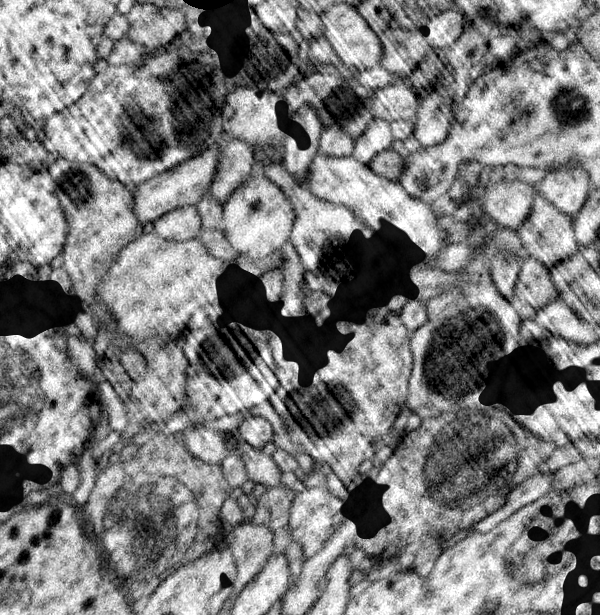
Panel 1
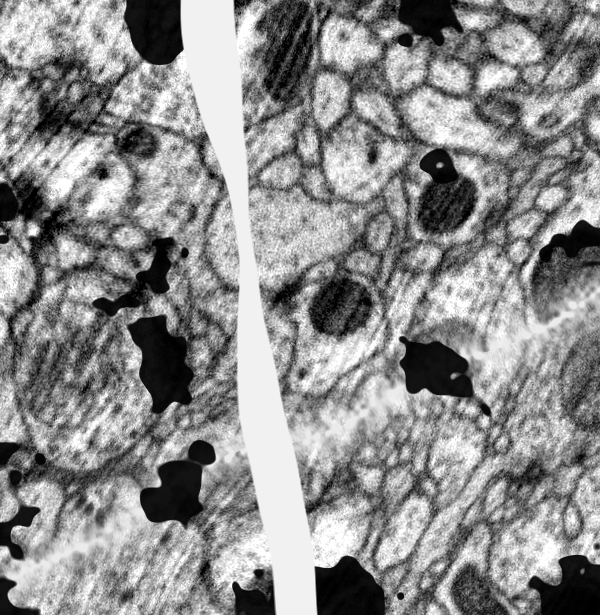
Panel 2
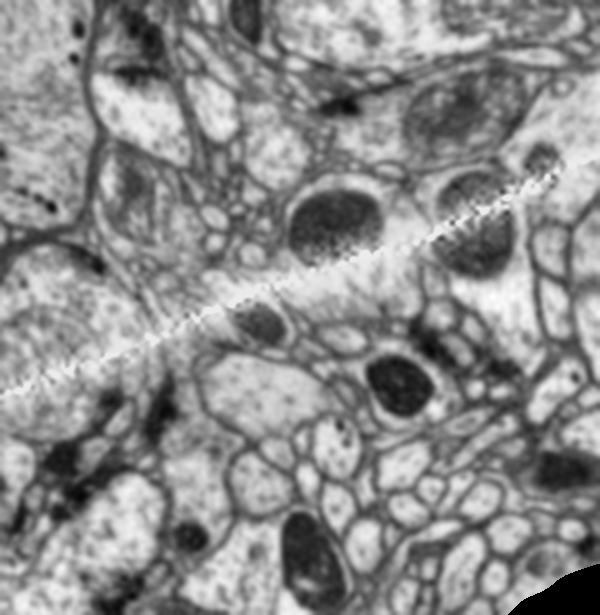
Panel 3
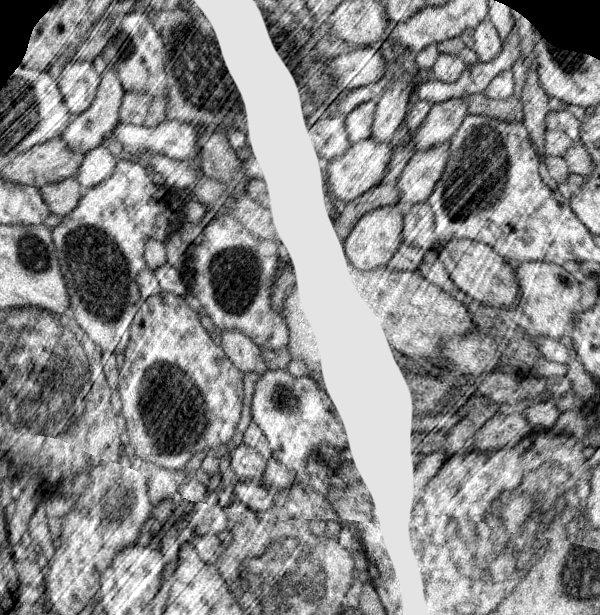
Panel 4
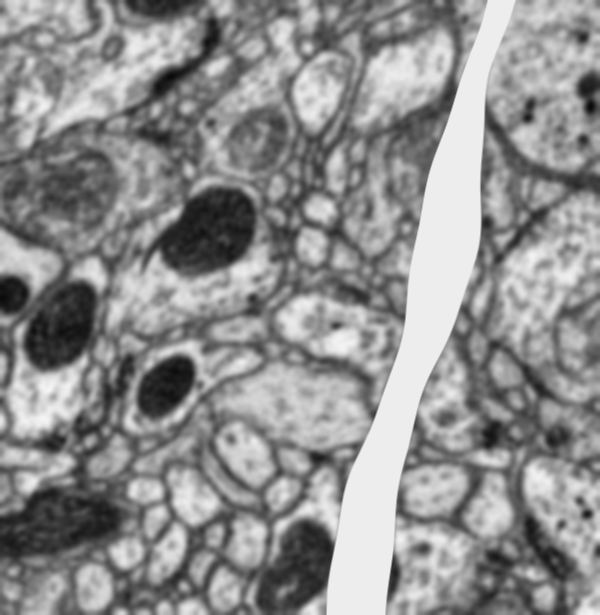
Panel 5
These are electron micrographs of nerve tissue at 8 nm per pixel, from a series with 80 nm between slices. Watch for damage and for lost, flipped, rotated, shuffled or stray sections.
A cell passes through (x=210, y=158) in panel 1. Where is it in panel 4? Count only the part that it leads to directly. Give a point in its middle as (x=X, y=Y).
(x=482, y=275)

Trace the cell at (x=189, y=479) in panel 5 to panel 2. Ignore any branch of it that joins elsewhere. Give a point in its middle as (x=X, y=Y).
(x=446, y=121)

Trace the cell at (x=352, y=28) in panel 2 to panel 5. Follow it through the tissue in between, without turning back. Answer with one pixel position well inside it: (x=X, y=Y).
(x=224, y=593)

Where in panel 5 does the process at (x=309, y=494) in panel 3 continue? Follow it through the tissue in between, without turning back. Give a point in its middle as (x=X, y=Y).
(x=281, y=494)

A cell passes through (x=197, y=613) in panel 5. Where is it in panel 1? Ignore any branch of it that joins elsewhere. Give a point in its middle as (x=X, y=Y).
(x=278, y=15)

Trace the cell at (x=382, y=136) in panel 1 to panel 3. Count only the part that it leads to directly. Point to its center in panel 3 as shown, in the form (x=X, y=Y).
(x=460, y=481)

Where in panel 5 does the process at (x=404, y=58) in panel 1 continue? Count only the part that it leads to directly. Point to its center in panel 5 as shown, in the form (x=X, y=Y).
(x=93, y=582)

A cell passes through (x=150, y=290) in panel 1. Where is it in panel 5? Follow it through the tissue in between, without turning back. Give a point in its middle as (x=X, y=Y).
(x=306, y=408)

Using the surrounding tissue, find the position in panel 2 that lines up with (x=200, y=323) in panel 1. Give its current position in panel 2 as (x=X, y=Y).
(x=309, y=279)

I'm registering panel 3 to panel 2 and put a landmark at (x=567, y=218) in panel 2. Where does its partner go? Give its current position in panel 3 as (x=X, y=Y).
(x=492, y=296)

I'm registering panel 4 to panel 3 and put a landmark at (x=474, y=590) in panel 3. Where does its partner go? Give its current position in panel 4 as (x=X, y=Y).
(x=415, y=9)

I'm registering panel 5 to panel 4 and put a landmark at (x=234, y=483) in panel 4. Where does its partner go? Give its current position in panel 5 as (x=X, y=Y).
(x=306, y=214)

